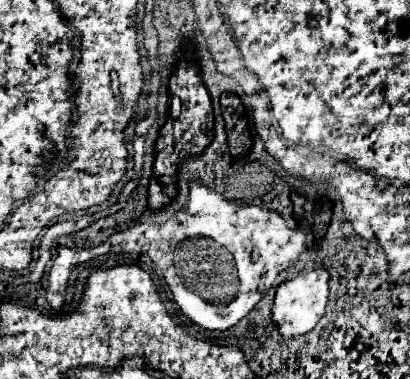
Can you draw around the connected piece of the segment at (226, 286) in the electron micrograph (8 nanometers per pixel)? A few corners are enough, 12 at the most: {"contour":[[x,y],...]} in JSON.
{"contour":[[189,179],[165,223],[59,247],[45,299],[103,253],[147,253],[181,313],[225,331],[305,249],[259,205]]}

